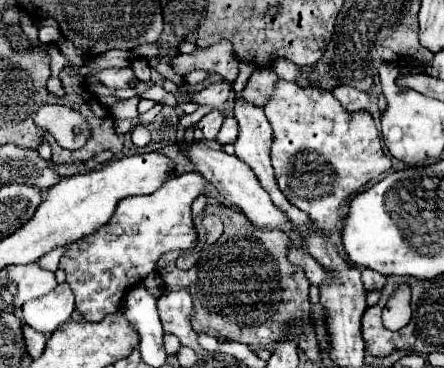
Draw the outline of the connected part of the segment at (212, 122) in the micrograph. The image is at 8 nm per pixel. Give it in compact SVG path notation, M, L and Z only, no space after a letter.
M210 110L210 112L198 122L198 128L202 130L202 134L204 134L206 140L214 140L216 134L220 132L222 122L224 122L224 112L222 112L222 110Z

